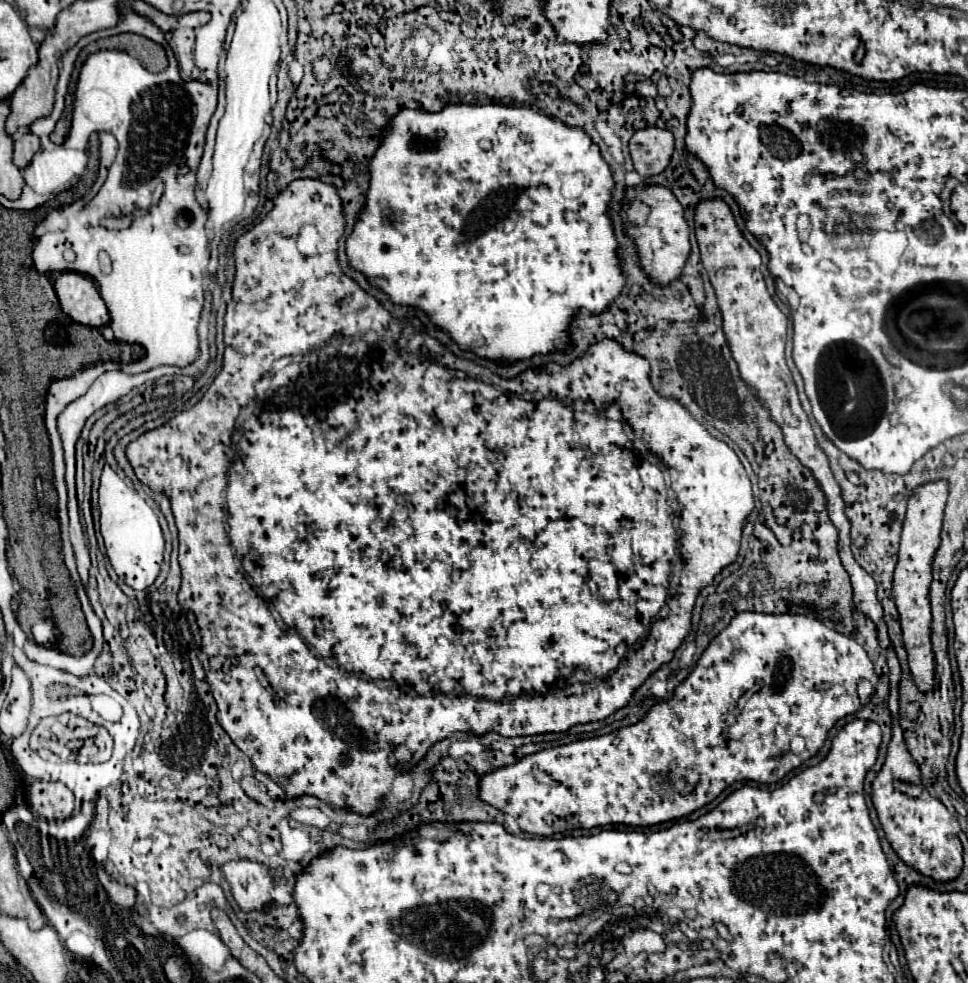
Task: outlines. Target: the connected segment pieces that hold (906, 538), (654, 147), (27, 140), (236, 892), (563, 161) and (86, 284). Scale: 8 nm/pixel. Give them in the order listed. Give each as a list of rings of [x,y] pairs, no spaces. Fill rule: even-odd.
[[[927,482],[919,486],[913,496],[909,498],[907,518],[903,524],[901,534],[901,548],[899,548],[899,562],[895,568],[893,580],[893,596],[897,610],[901,614],[901,628],[903,628],[903,642],[909,652],[909,668],[919,686],[919,690],[933,690],[935,674],[933,674],[933,650],[929,638],[931,626],[931,606],[929,606],[929,584],[931,584],[931,562],[933,554],[939,548],[939,534],[941,534],[941,520],[947,502],[947,482]]]
[[[659,128],[637,130],[629,140],[629,152],[639,176],[659,174],[659,160],[669,160],[673,152],[673,134]]]
[[[27,132],[23,138],[19,138],[15,142],[15,158],[13,158],[15,166],[17,168],[25,168],[31,162],[31,158],[39,152],[39,148],[41,148],[39,146],[39,138],[35,134]]]
[[[229,860],[221,866],[221,870],[241,912],[263,912],[267,910],[269,902],[273,902],[269,896],[269,884],[273,882],[273,876],[265,864],[253,860]]]
[[[449,104],[441,112],[431,114],[425,110],[401,110],[397,118],[393,118],[393,126],[385,130],[385,142],[377,148],[377,154],[369,162],[369,192],[365,198],[365,210],[361,212],[361,222],[355,224],[351,238],[347,240],[347,258],[351,268],[361,270],[371,280],[379,282],[379,288],[385,290],[395,304],[417,306],[429,314],[435,326],[447,330],[451,338],[463,348],[471,350],[479,356],[515,362],[523,358],[531,358],[533,354],[547,354],[551,350],[567,350],[571,346],[569,340],[569,320],[577,314],[579,308],[587,308],[591,314],[599,314],[605,310],[621,288],[625,286],[625,276],[621,274],[621,266],[617,260],[617,242],[613,236],[613,226],[607,216],[607,206],[613,190],[613,172],[607,162],[601,158],[597,144],[581,130],[563,124],[561,120],[551,120],[545,114],[533,112],[531,108],[507,108],[499,104],[487,106],[467,106],[467,104]],[[437,132],[445,132],[443,138]],[[583,172],[585,190],[579,198],[567,200],[561,194],[561,176]]]
[[[61,272],[53,286],[61,310],[75,322],[85,326],[105,326],[109,322],[107,306],[89,278],[77,272]]]

